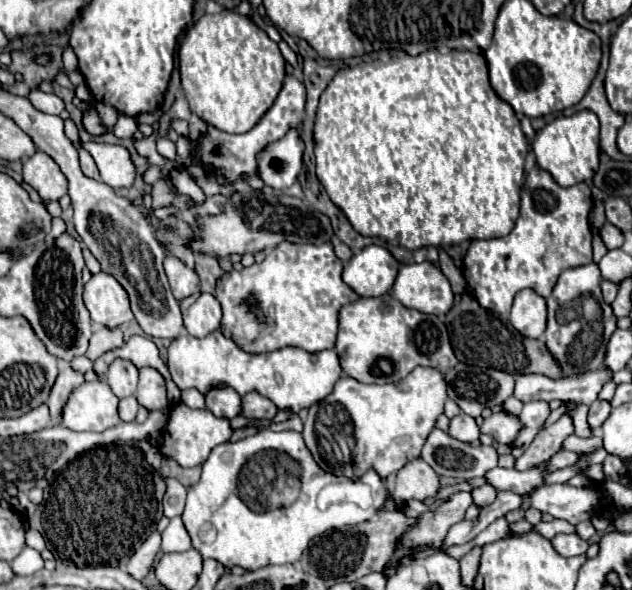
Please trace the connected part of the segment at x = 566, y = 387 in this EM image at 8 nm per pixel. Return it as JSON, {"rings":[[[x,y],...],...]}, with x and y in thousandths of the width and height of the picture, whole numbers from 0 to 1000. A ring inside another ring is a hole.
{"rings":[[[956,622],[946,629],[930,629],[911,639],[889,639],[889,642],[867,642],[861,636],[820,636],[816,639],[816,663],[813,673],[823,680],[915,680],[934,686],[943,680],[956,646],[968,639],[965,629]]]}

